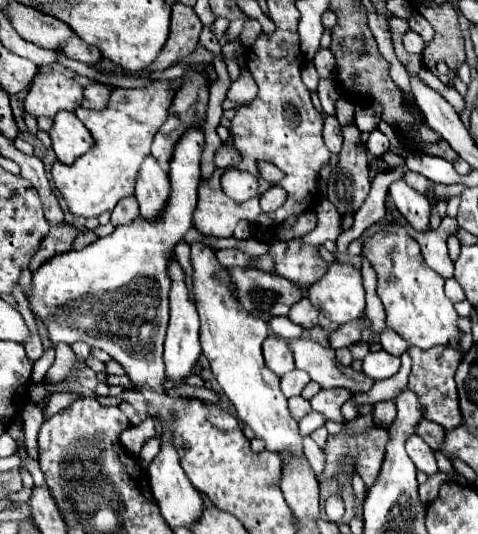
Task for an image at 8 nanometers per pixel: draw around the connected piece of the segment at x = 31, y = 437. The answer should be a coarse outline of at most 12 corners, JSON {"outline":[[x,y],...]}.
{"outline":[[28,402],[20,414],[28,456],[38,456],[36,434],[44,422],[38,404]]}

